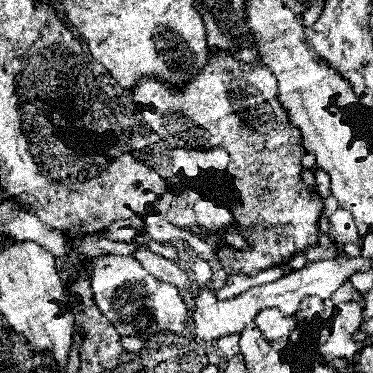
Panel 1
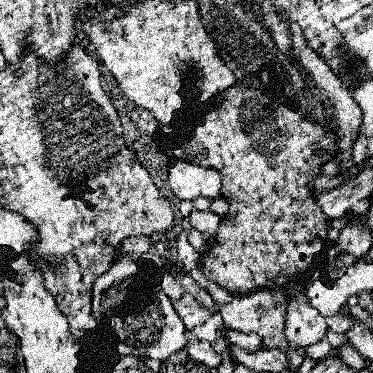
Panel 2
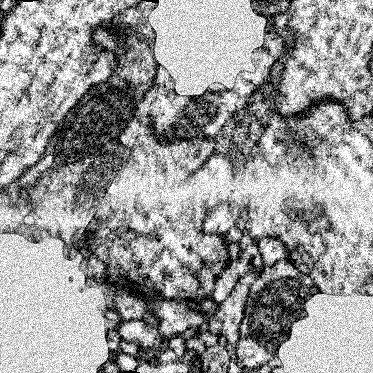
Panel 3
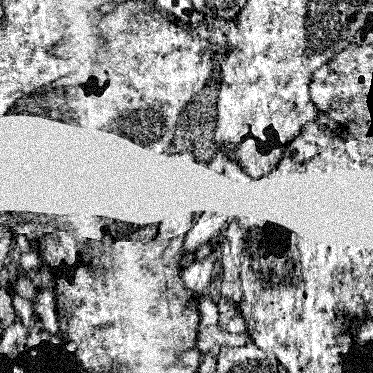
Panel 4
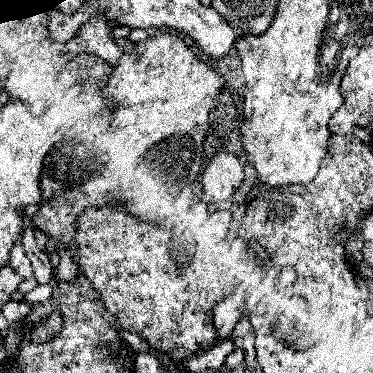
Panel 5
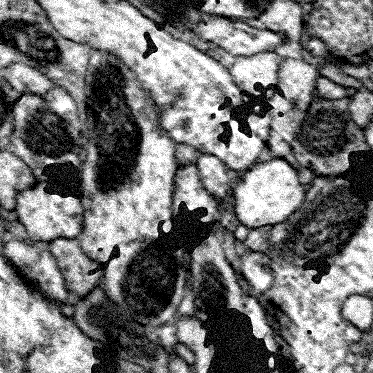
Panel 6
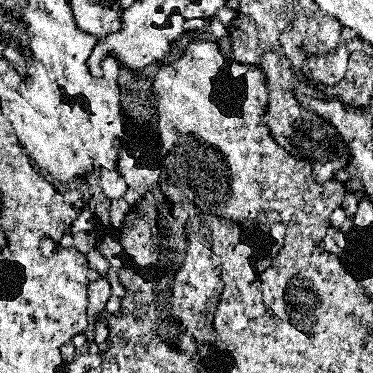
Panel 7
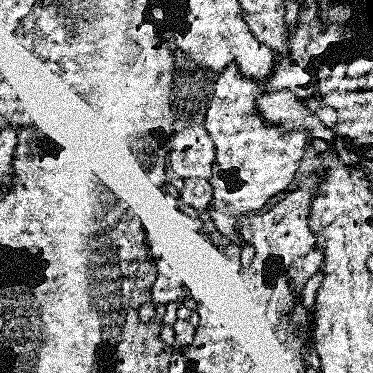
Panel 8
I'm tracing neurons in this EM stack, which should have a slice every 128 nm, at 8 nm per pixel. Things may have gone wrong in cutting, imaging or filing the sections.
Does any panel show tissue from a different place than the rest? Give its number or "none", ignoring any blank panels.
6

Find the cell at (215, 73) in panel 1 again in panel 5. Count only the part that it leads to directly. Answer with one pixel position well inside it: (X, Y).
(162, 281)

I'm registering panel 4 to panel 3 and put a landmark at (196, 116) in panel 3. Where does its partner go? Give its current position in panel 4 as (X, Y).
(152, 122)

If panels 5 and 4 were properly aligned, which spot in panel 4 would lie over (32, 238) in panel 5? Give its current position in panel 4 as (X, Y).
(9, 268)

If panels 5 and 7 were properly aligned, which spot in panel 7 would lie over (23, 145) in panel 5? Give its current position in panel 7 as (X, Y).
(347, 115)

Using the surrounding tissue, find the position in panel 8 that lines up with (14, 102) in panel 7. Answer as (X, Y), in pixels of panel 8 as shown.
(304, 119)

